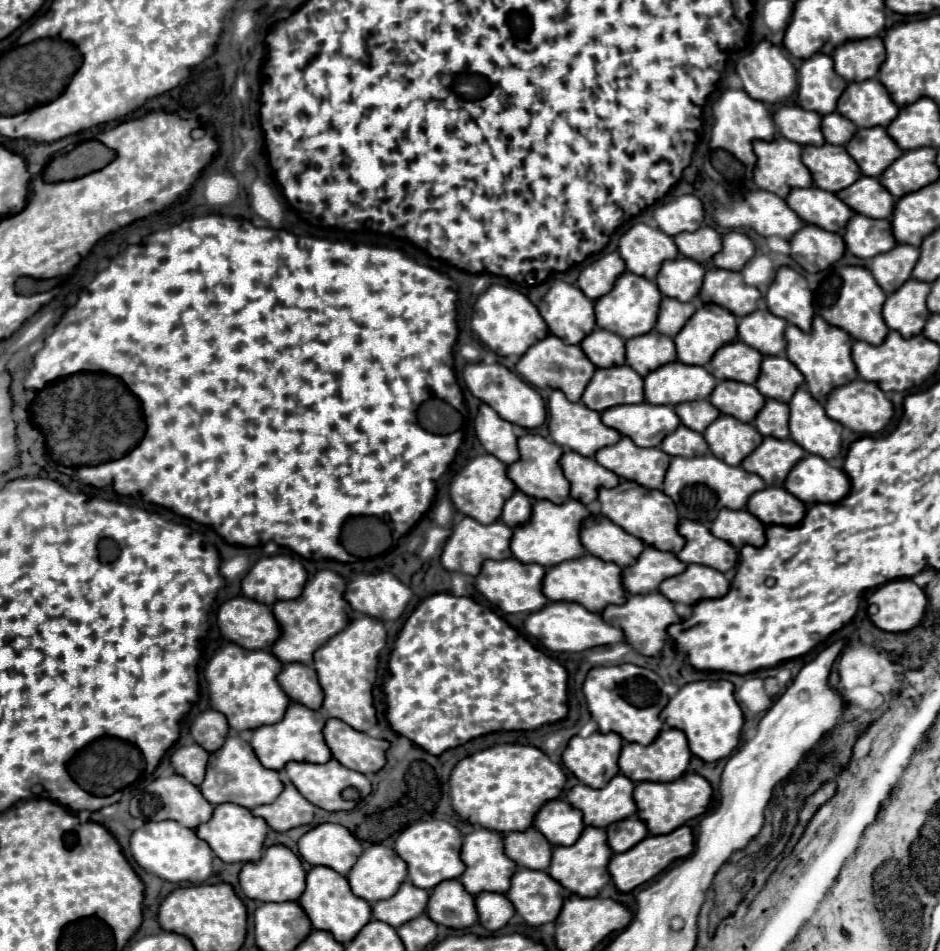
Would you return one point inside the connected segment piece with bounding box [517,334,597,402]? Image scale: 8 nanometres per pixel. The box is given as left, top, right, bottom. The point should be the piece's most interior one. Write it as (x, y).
(550, 363)

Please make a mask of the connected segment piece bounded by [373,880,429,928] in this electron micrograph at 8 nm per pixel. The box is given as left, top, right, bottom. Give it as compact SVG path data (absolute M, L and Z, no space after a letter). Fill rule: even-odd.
M405 880L395 896L373 904L373 918L387 922L393 928L399 928L405 922L413 920L415 916L423 914L427 908L427 900L429 900L427 890L417 888L415 884Z

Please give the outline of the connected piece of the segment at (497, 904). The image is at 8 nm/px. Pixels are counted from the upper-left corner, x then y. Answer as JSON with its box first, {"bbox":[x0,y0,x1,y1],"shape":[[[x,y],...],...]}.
{"bbox":[475,892,515,932],"shape":[[[481,892],[475,898],[475,904],[479,912],[479,922],[489,932],[503,928],[509,922],[509,918],[515,914],[511,900],[507,900],[505,894],[499,894],[499,892]]]}

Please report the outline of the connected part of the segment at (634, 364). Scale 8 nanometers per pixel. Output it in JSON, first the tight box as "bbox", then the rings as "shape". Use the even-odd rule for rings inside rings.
{"bbox":[625,330,677,376],"shape":[[[655,330],[631,338],[625,344],[627,344],[627,364],[641,376],[647,376],[651,368],[659,368],[659,364],[669,364],[671,360],[677,360],[673,338],[663,336]]]}

